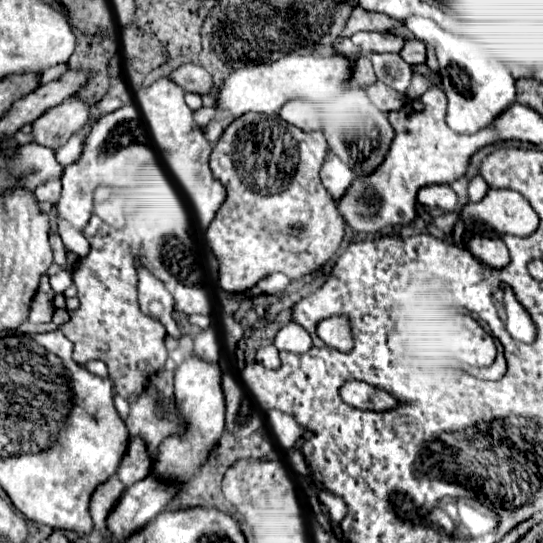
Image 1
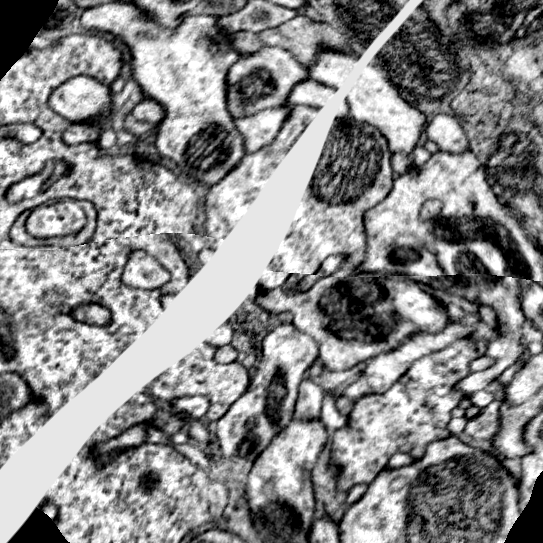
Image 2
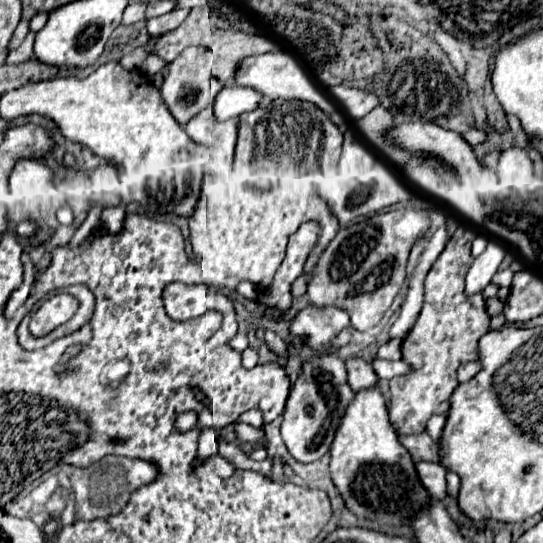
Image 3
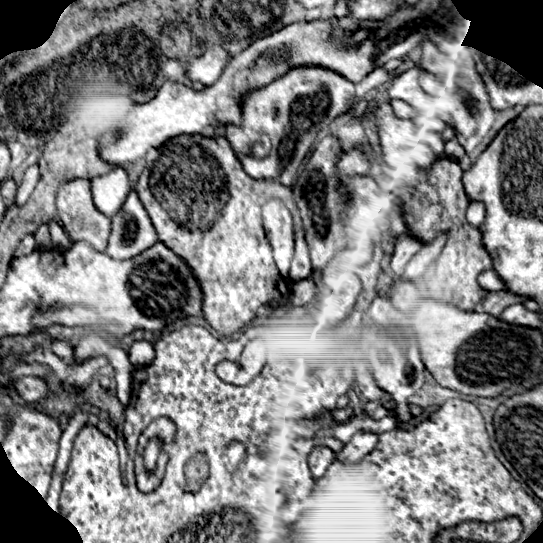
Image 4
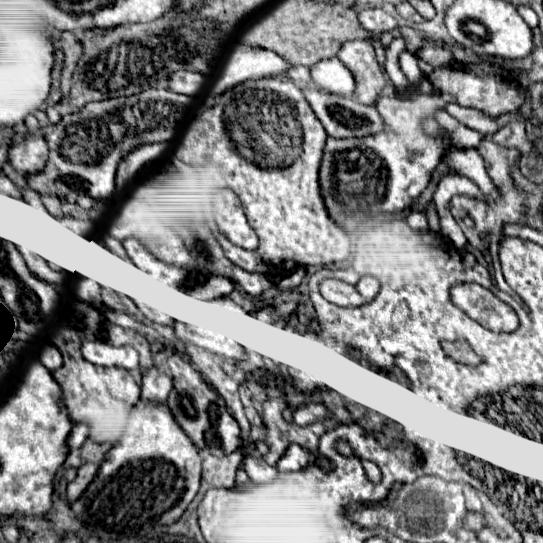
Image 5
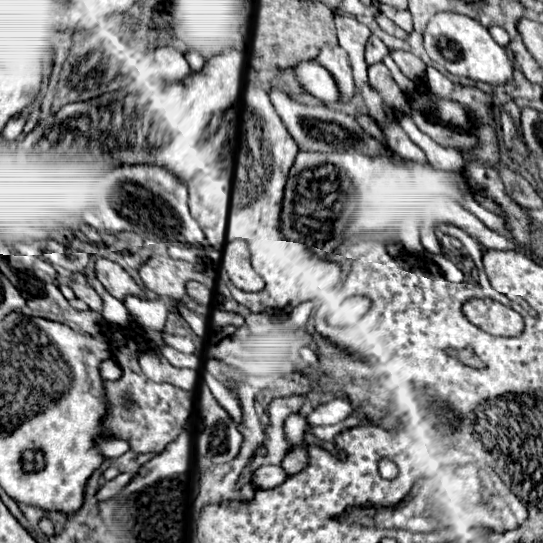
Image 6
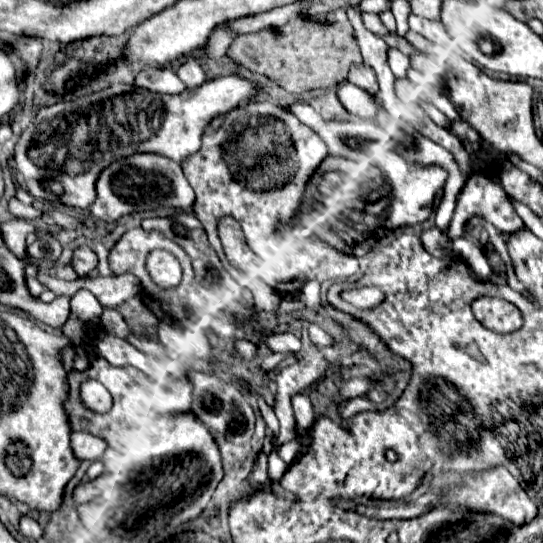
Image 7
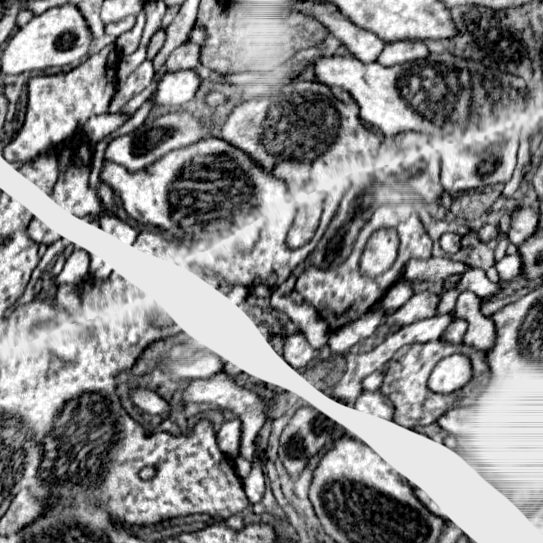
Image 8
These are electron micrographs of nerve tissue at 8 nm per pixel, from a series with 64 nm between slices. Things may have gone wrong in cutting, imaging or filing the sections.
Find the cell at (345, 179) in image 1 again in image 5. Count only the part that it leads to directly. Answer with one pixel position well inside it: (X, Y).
(344, 118)

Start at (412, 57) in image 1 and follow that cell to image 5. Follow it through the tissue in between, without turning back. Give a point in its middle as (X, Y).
(426, 9)

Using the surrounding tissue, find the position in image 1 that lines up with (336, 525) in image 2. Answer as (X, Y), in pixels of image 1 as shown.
(126, 449)

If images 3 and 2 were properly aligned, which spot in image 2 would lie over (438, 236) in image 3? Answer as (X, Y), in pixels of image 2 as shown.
(444, 333)

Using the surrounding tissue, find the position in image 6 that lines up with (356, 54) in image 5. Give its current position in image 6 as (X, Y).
(333, 62)

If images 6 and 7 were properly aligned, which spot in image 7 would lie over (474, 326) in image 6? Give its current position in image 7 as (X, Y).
(476, 324)

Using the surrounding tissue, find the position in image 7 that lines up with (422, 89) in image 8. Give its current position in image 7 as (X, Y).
(136, 117)

